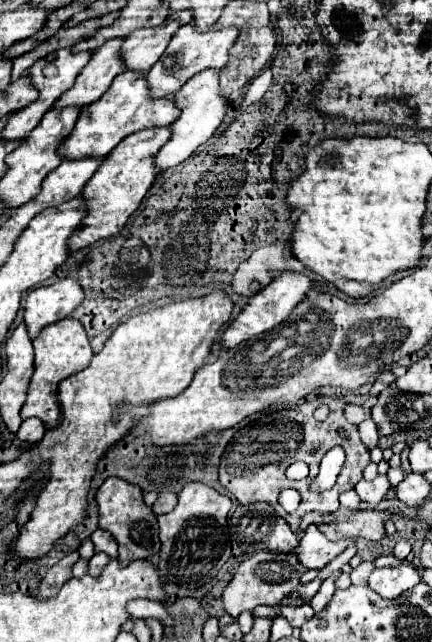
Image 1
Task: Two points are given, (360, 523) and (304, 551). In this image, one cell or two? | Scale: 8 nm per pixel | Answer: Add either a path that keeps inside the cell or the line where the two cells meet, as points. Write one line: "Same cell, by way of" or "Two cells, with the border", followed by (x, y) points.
Two cells, with the border (319, 525), (321, 532), (324, 532), (325, 536), (329, 537), (329, 540), (337, 541), (340, 539), (355, 539)

